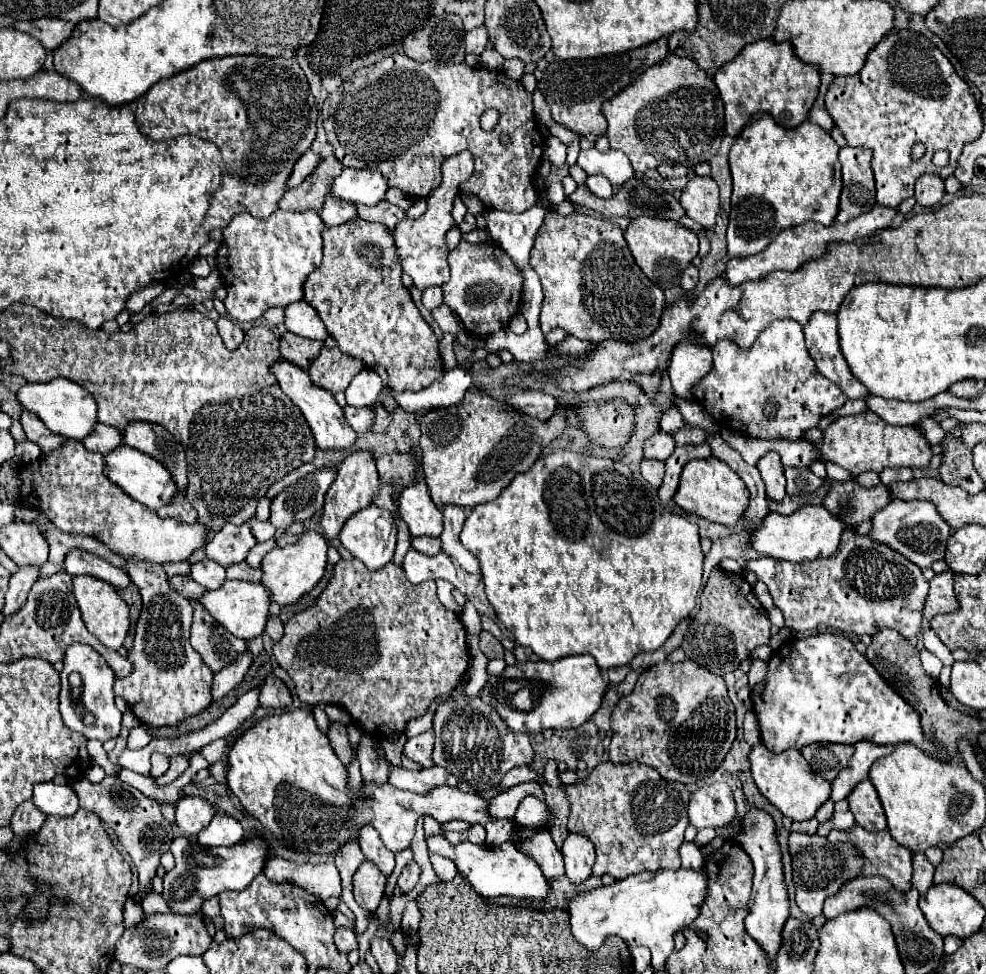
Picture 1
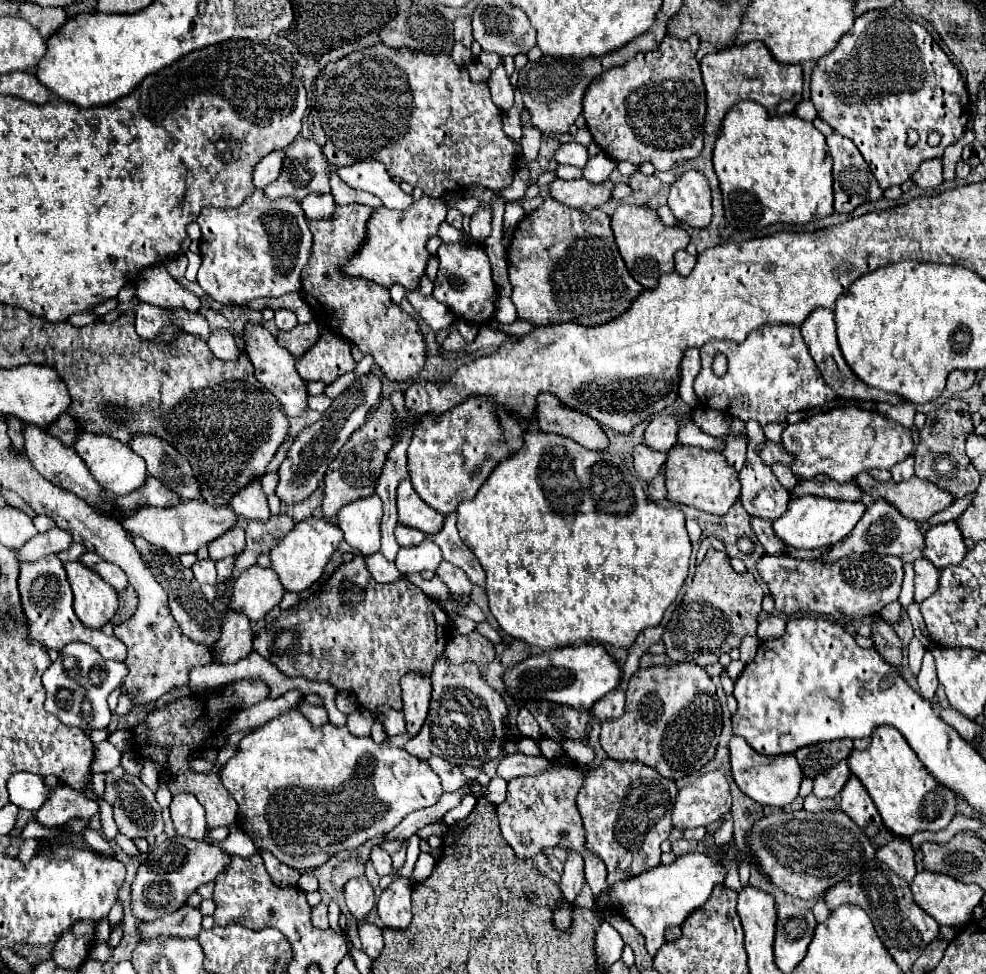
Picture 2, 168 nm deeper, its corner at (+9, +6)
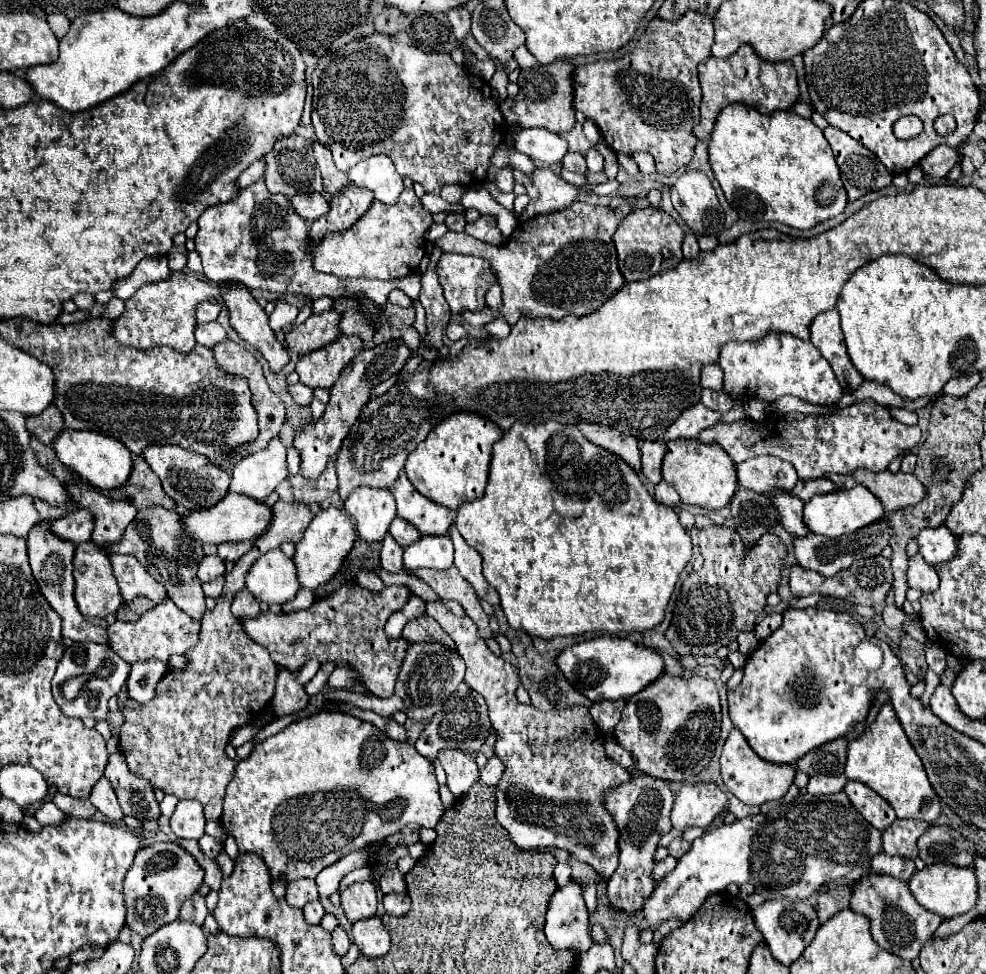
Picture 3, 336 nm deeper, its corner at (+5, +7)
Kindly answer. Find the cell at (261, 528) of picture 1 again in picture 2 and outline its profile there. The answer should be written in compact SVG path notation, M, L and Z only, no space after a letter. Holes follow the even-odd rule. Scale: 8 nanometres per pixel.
M260 478L250 480L244 488L240 488L232 500L230 500L232 508L244 518L244 520L268 520L270 510L268 510L268 500L266 494L262 492L262 484Z

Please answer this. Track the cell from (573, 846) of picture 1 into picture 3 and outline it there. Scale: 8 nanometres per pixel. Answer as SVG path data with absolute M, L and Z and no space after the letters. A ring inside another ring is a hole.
M576 881L558 887L550 897L546 937L554 949L574 949L582 953L592 947L588 933L588 907L584 903L582 887Z

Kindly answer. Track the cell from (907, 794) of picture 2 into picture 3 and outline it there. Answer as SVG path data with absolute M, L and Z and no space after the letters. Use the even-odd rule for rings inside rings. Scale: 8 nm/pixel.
M886 703L880 709L874 725L864 735L850 741L844 773L848 779L864 781L870 789L874 789L880 797L884 797L890 803L890 807L896 811L898 819L936 823L936 819L940 817L942 811L940 799L932 789L926 771L922 767L922 761L912 749L890 703Z

